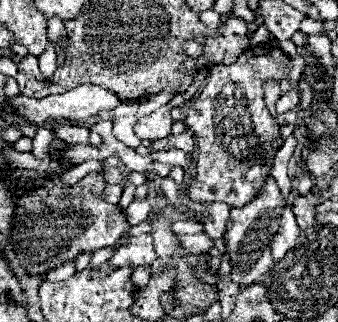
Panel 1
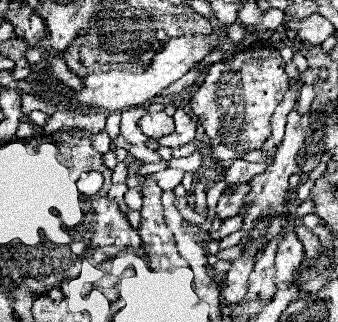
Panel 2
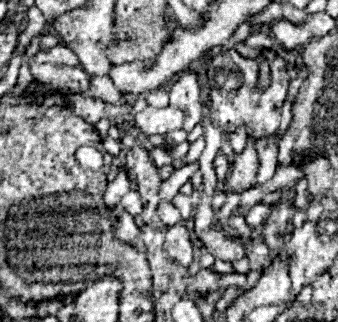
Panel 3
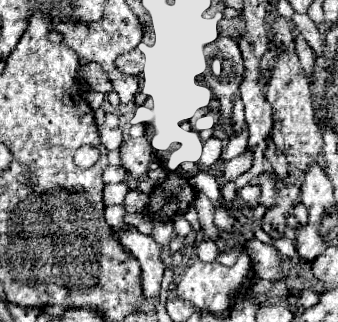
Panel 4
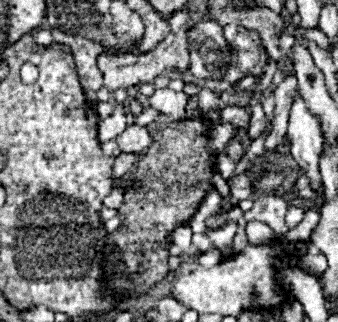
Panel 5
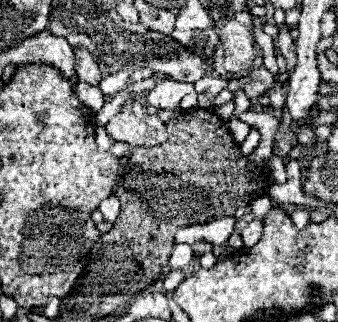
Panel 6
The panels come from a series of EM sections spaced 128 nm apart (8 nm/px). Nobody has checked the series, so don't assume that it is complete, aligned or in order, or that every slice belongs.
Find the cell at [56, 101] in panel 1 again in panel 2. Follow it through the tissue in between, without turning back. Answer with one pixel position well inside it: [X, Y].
[117, 91]

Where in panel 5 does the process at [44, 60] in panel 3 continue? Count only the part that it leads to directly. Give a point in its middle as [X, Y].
[120, 71]

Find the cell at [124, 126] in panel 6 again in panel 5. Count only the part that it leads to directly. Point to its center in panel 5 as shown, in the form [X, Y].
[137, 139]

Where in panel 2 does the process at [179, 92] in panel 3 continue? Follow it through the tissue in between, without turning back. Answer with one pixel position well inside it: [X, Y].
[186, 127]

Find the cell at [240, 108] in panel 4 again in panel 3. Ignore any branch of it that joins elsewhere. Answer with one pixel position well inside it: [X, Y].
[237, 137]

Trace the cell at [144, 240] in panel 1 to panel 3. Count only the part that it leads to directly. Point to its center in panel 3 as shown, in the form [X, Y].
[98, 306]

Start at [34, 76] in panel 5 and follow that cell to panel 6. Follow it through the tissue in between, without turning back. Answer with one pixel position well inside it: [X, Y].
[48, 49]

